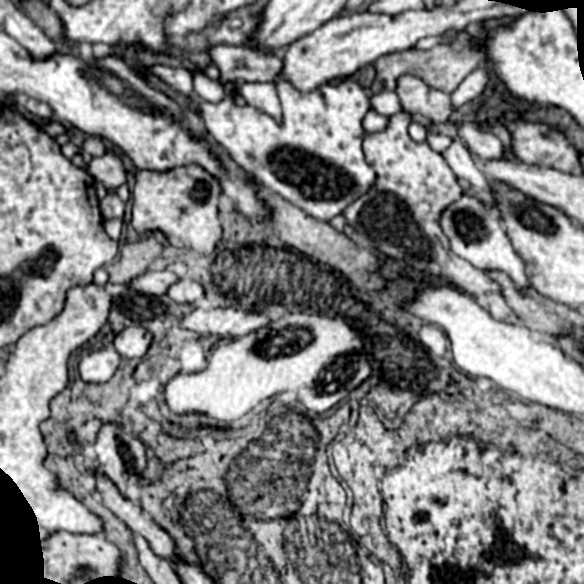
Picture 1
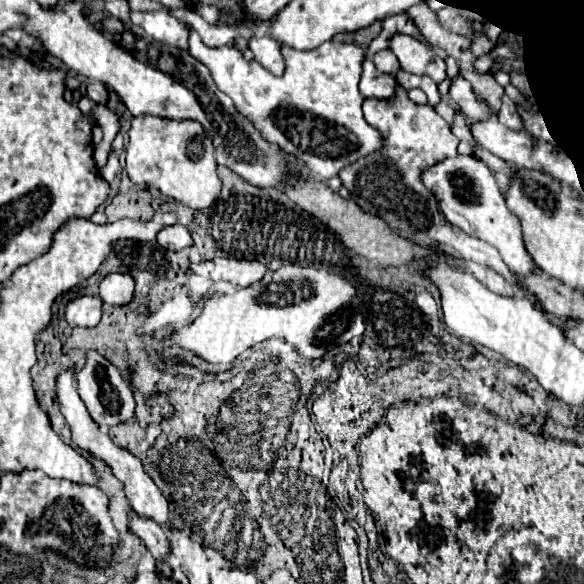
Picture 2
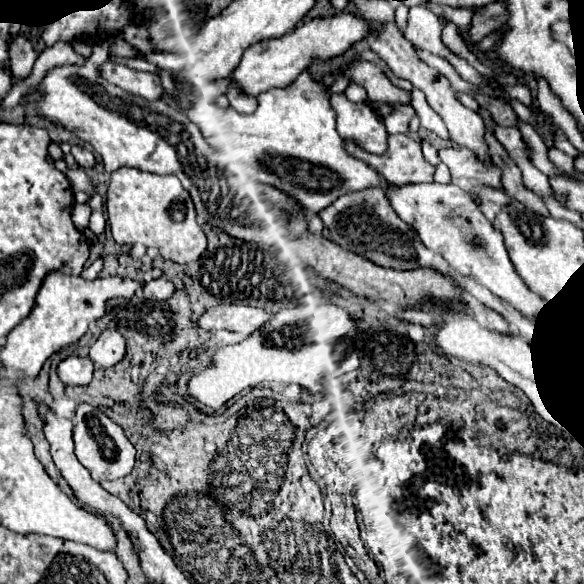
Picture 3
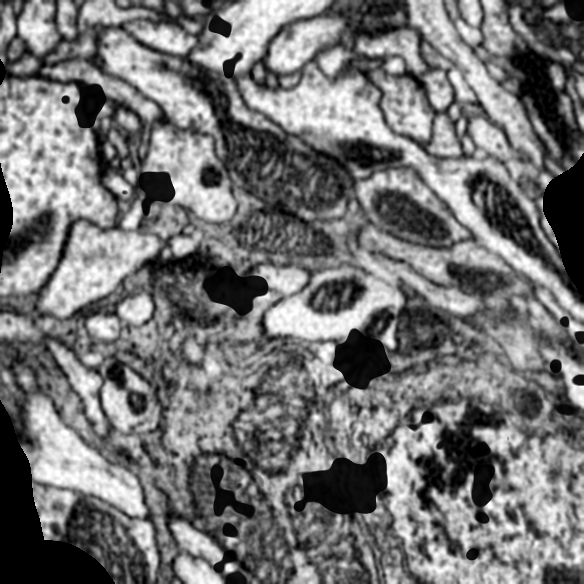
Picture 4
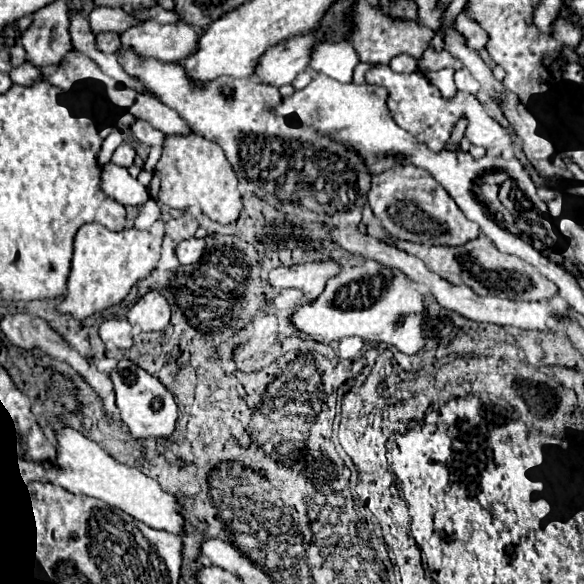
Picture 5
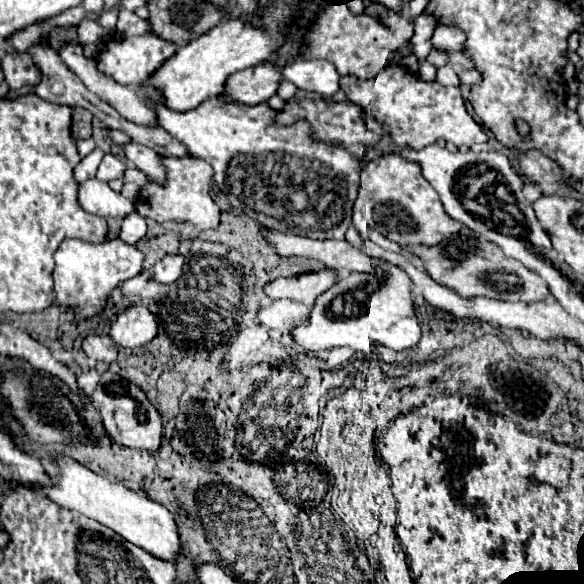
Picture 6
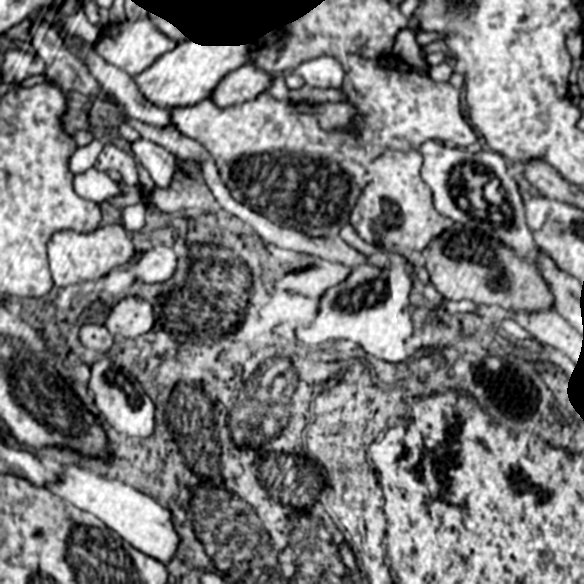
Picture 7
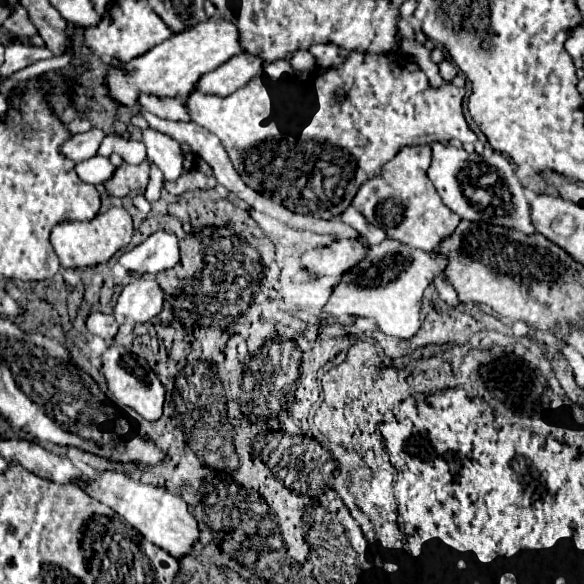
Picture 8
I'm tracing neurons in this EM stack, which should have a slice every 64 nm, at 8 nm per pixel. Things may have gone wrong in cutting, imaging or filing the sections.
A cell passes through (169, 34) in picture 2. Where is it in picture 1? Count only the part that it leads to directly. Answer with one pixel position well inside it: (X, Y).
(180, 78)

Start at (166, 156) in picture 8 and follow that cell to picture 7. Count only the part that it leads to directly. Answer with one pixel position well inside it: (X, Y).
(161, 164)

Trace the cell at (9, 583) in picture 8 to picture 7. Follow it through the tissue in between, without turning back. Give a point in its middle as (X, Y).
(33, 558)

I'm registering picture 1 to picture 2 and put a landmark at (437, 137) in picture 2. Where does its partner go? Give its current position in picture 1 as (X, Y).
(439, 174)

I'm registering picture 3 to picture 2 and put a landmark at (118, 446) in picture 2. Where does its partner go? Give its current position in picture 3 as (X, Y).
(118, 505)

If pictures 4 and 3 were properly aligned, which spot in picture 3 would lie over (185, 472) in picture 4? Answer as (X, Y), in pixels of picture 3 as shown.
(163, 512)

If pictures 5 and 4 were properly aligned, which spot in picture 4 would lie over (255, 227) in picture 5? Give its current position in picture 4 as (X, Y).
(243, 222)

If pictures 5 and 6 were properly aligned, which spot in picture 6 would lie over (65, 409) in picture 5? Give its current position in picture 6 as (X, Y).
(49, 425)

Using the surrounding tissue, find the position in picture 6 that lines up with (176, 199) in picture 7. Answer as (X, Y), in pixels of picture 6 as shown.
(176, 206)

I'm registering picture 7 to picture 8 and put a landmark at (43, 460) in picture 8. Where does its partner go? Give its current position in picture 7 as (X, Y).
(35, 472)

